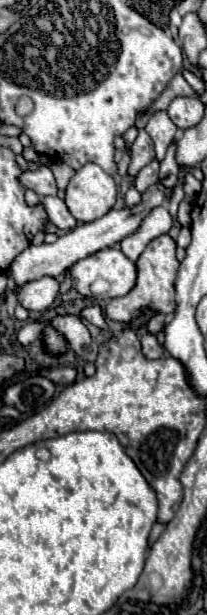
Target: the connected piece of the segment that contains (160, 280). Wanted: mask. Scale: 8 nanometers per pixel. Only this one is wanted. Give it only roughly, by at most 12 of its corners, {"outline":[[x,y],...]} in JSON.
{"outline":[[169,234],[139,256],[137,284],[109,300],[107,318],[129,324],[145,308],[175,310],[179,260]]}

